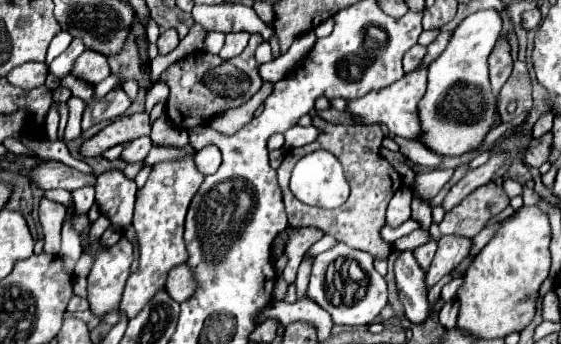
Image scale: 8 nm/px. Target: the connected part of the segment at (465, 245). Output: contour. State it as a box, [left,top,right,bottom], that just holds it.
[426,235,472,287]

